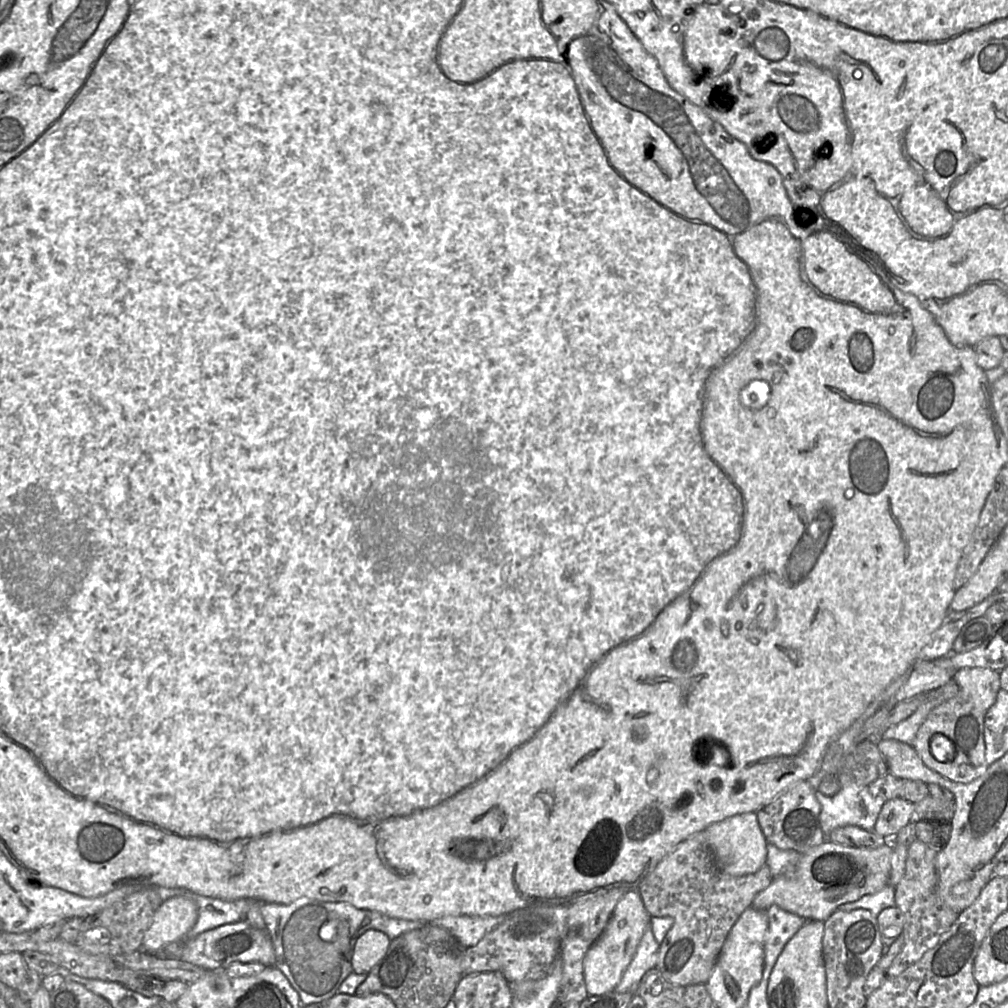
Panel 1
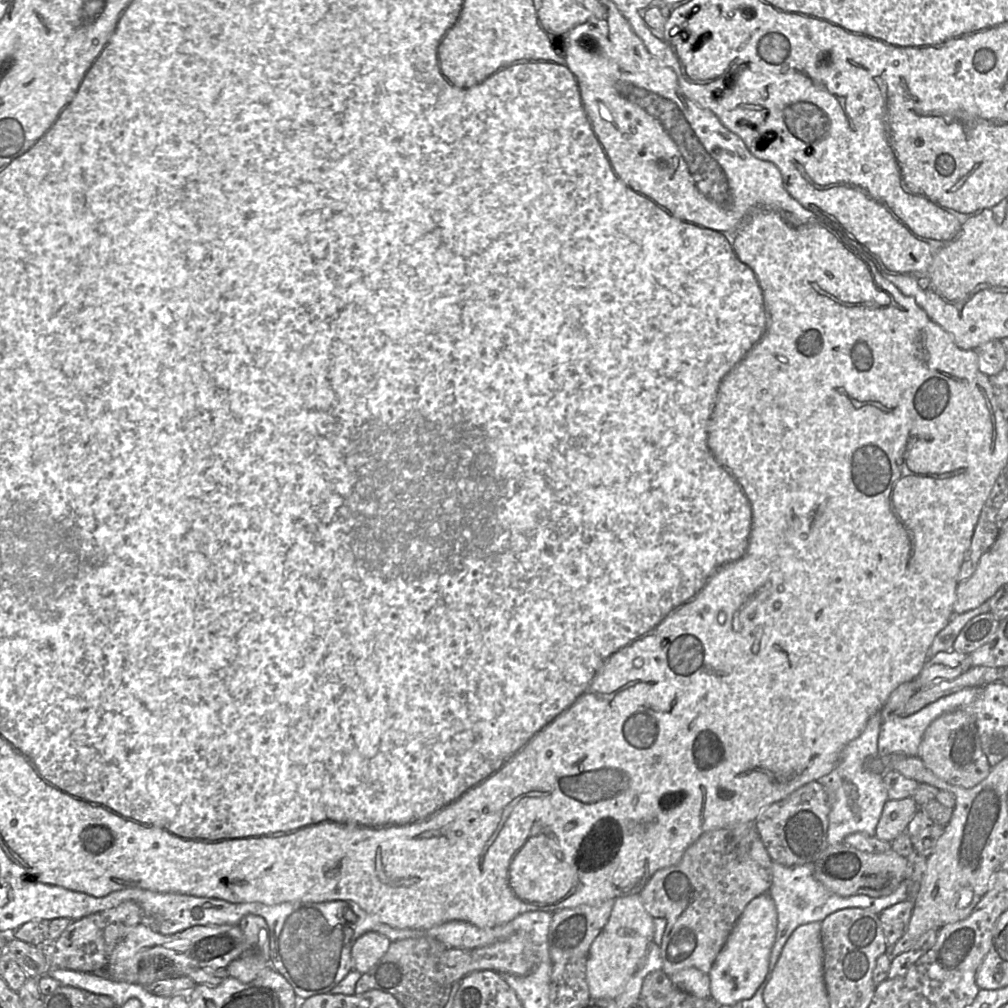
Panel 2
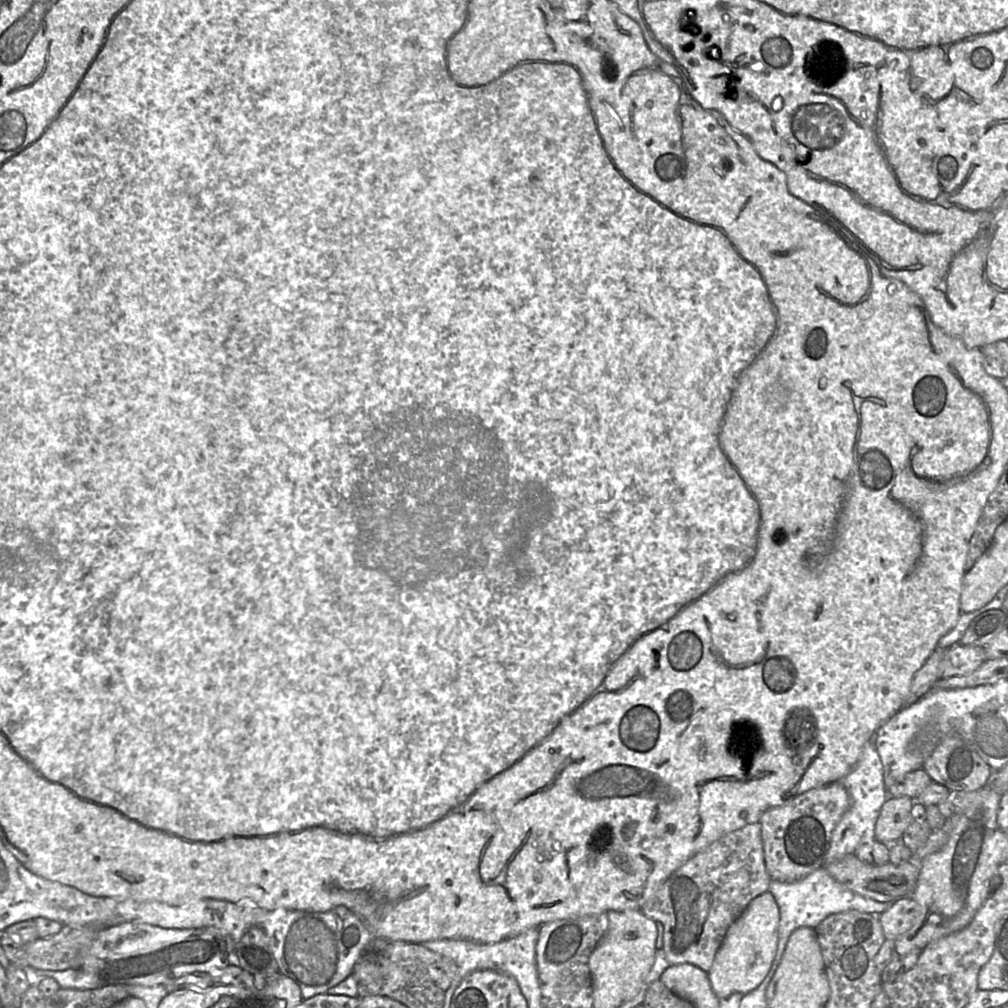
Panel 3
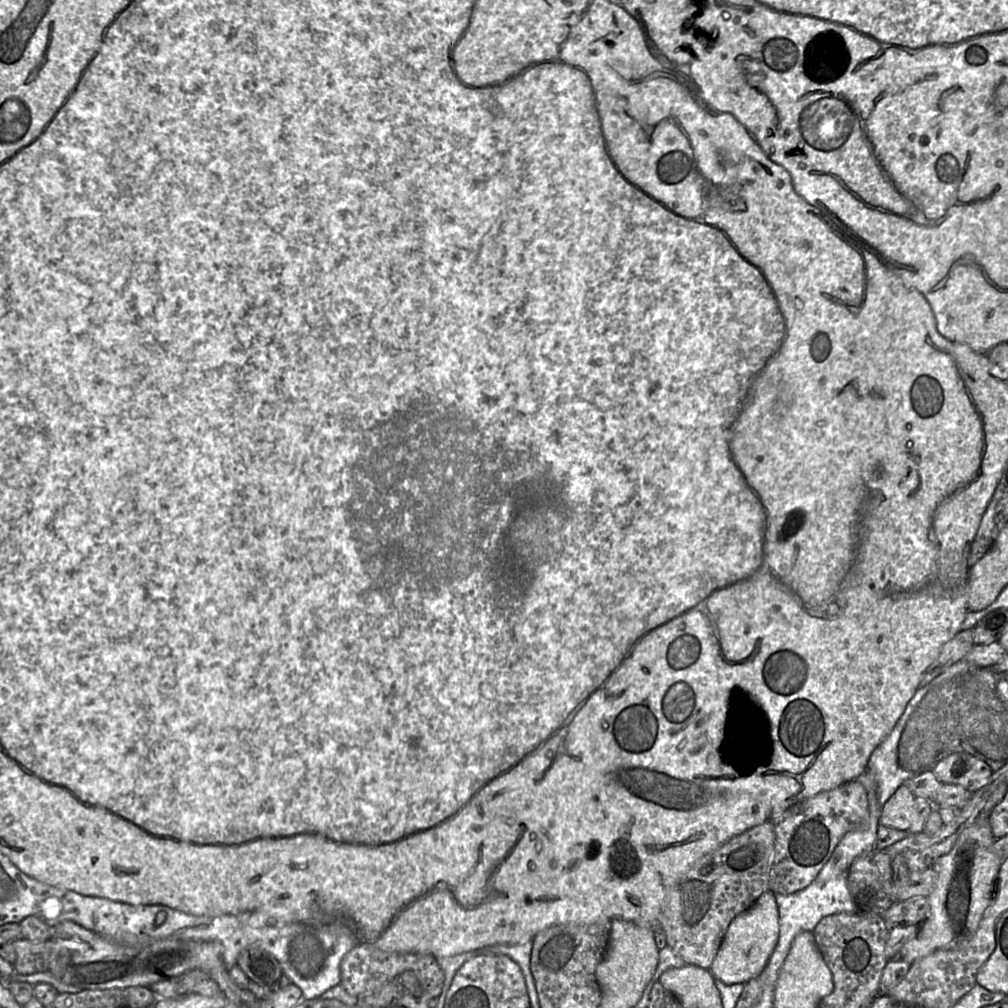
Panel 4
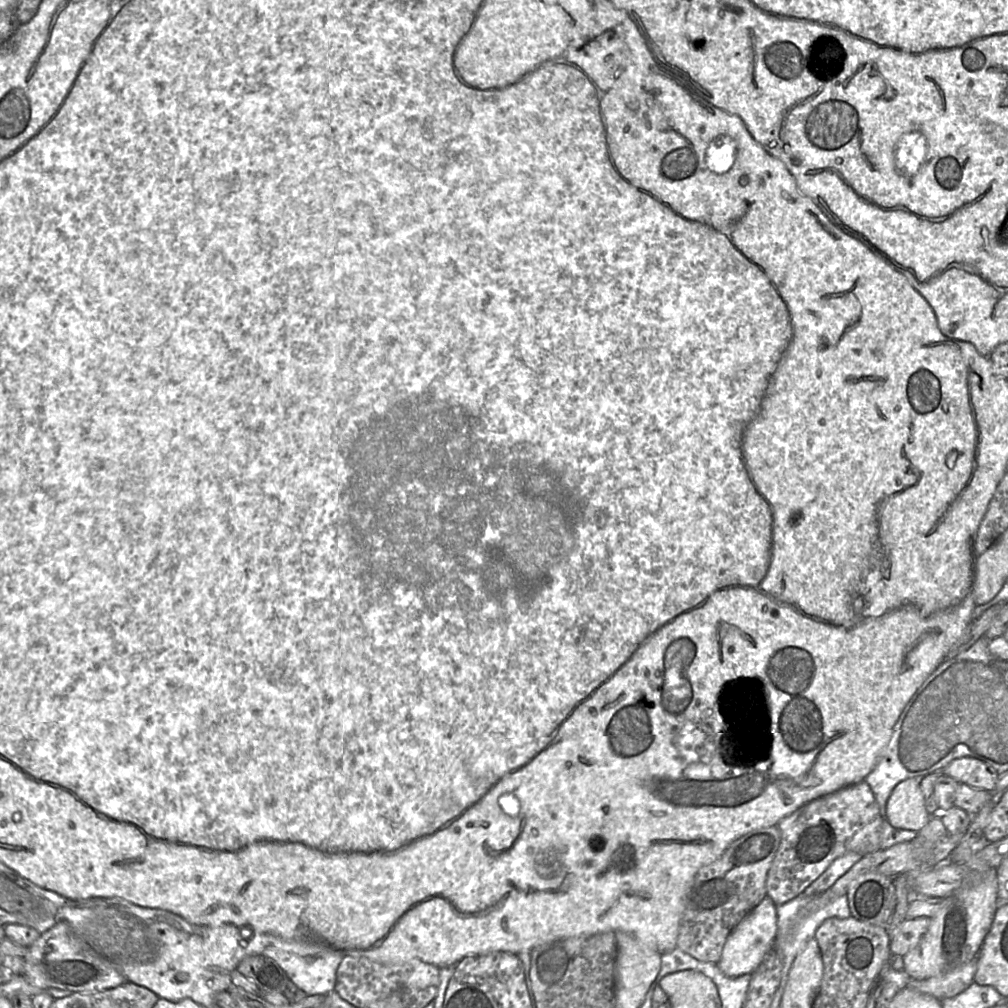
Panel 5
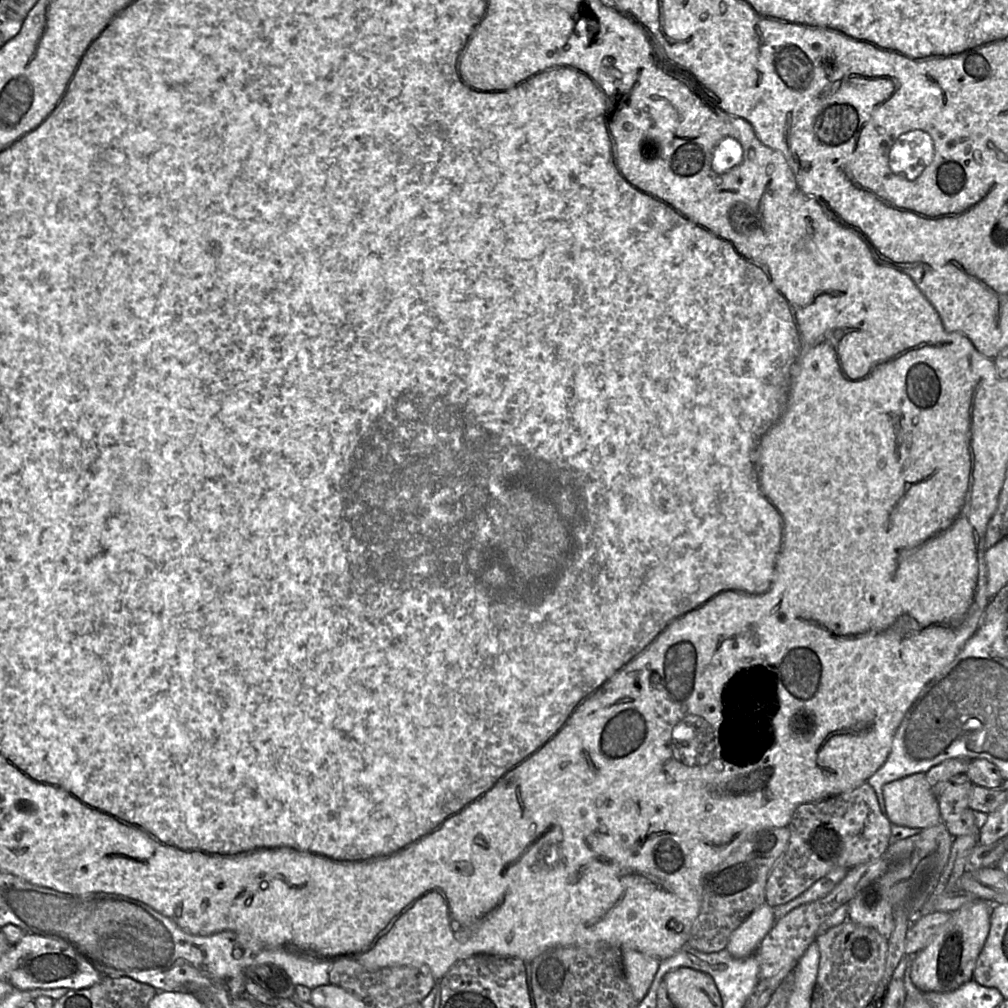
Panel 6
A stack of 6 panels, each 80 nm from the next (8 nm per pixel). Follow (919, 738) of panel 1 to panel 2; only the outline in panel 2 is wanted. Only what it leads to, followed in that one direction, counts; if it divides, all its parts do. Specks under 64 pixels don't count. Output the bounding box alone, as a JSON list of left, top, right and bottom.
[918,709,991,788]

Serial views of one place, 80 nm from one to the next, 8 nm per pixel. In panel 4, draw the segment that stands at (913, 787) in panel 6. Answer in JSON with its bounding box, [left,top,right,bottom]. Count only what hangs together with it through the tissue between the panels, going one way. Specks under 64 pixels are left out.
[879,784,917,831]

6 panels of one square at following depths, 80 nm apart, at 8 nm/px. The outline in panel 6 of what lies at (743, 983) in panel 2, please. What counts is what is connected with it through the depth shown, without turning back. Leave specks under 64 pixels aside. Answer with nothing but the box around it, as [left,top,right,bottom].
[726,902,775,958]

